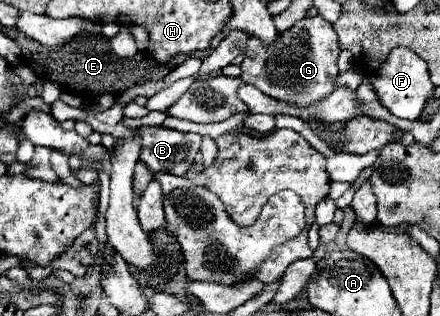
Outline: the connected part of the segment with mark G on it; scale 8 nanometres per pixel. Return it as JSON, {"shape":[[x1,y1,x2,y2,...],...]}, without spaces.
{"shape":[[322,16,302,18,276,40,276,44,264,46,260,38,248,36,244,60,240,64,240,78,244,82,256,86,260,92,272,98,292,102,294,106,312,106,312,102,320,102,320,98,326,98,336,90,336,80,340,76,336,66,340,46,330,22,326,22]]}

